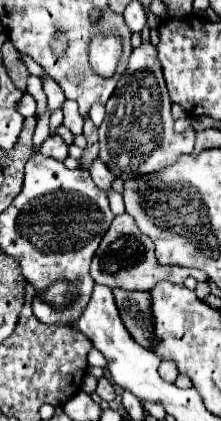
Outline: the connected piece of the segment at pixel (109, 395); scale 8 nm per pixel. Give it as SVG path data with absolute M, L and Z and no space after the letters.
M105 377L99 379L99 385L97 385L97 395L103 399L103 401L113 401L115 399L115 387Z

